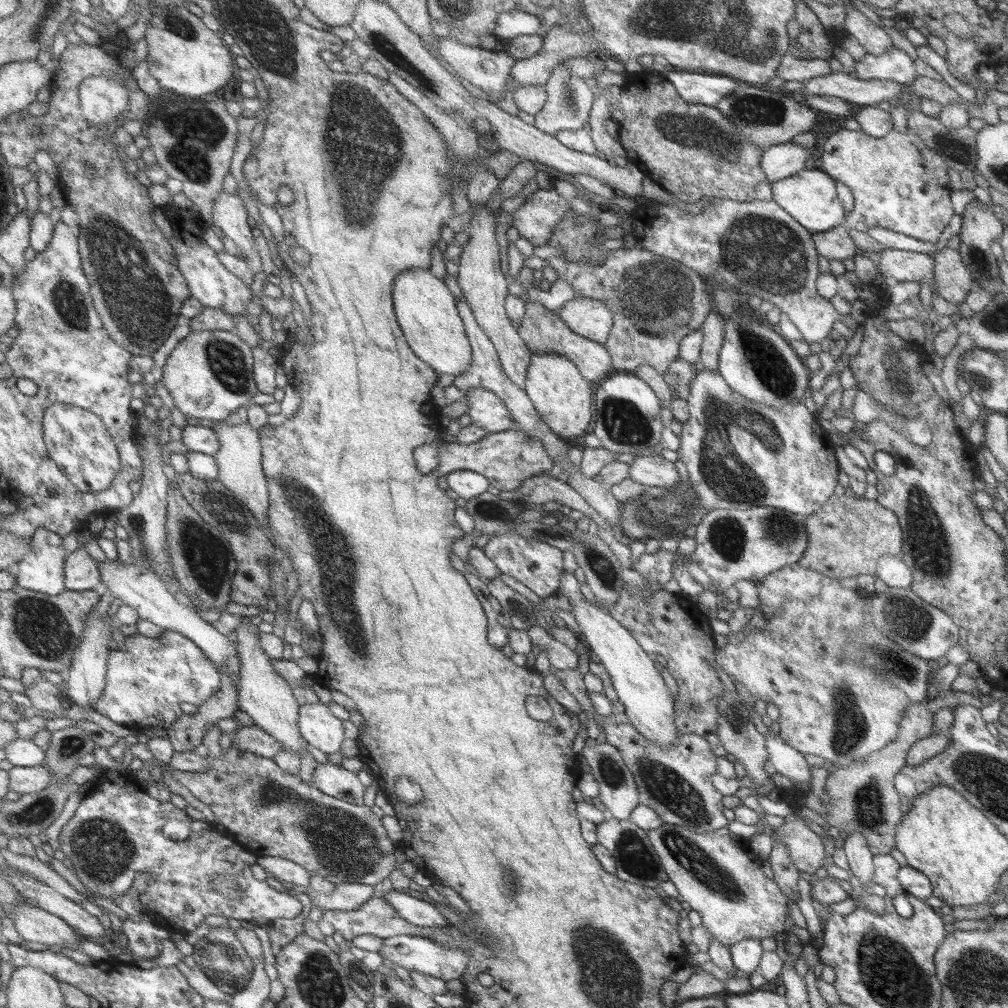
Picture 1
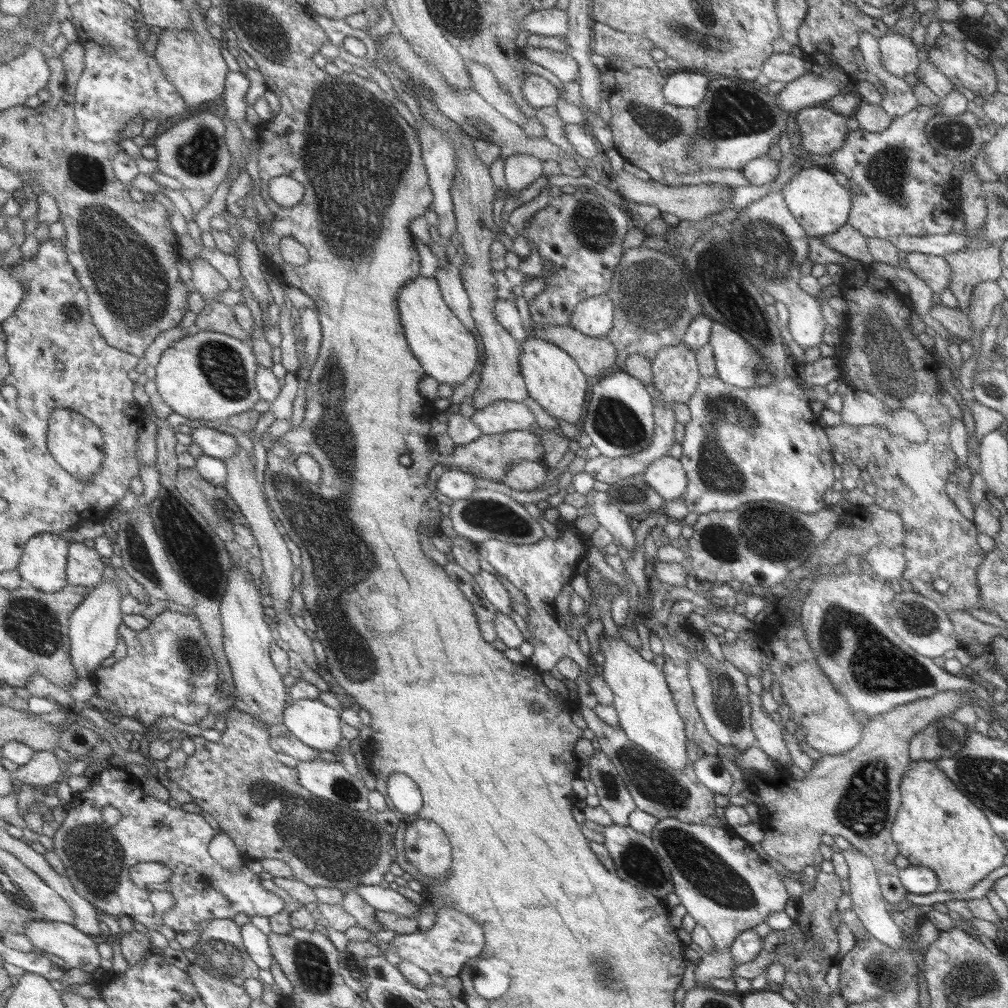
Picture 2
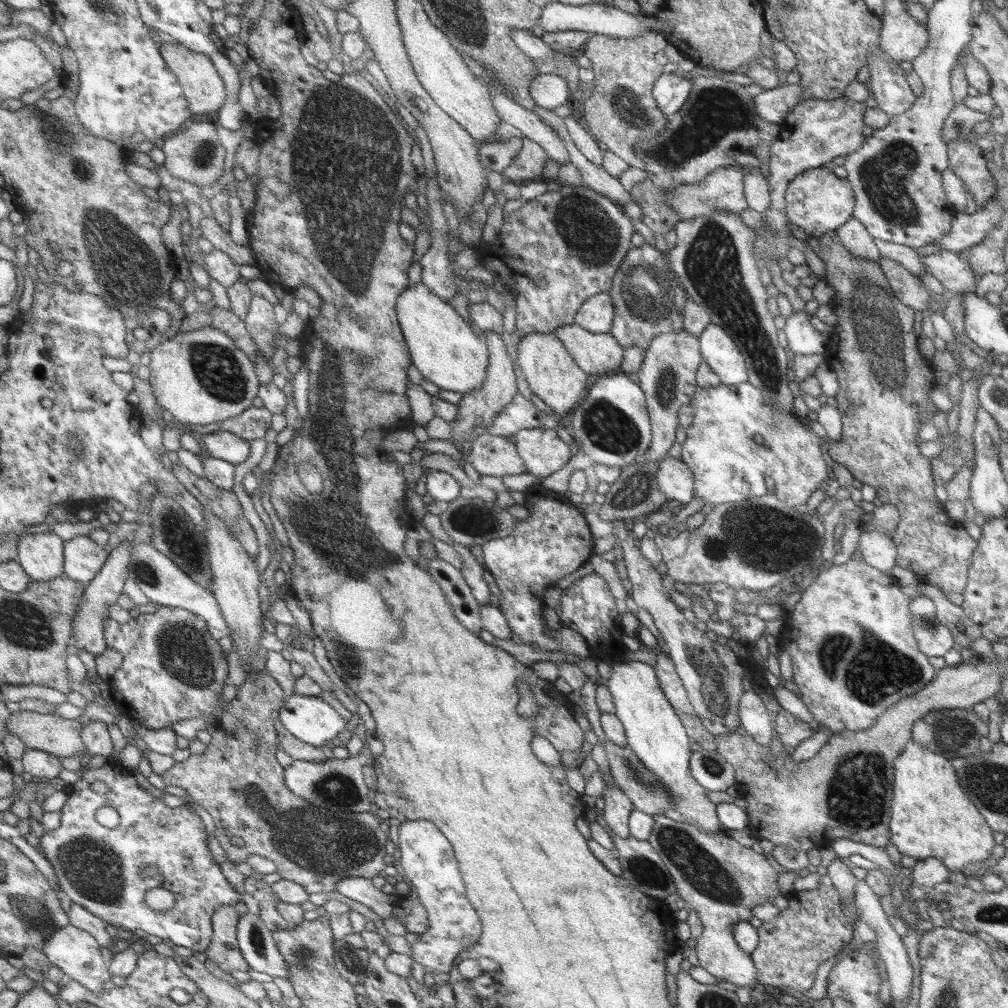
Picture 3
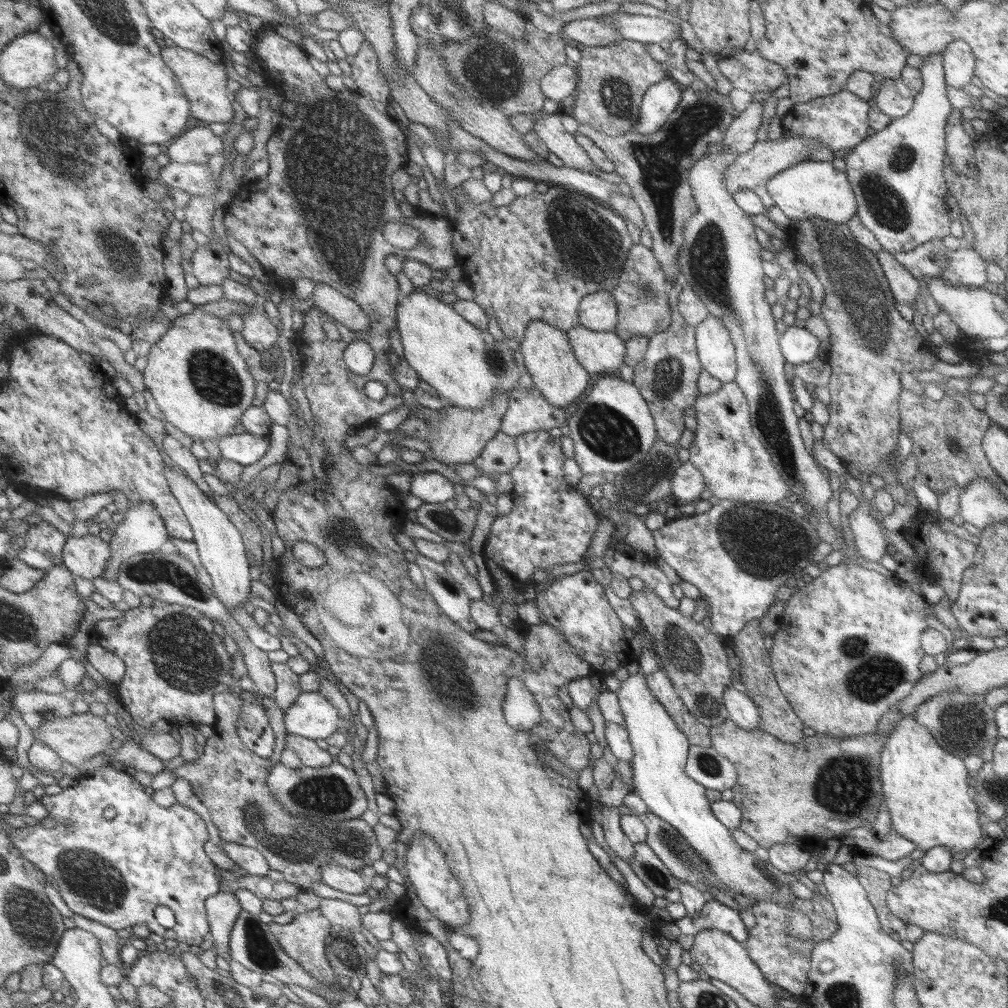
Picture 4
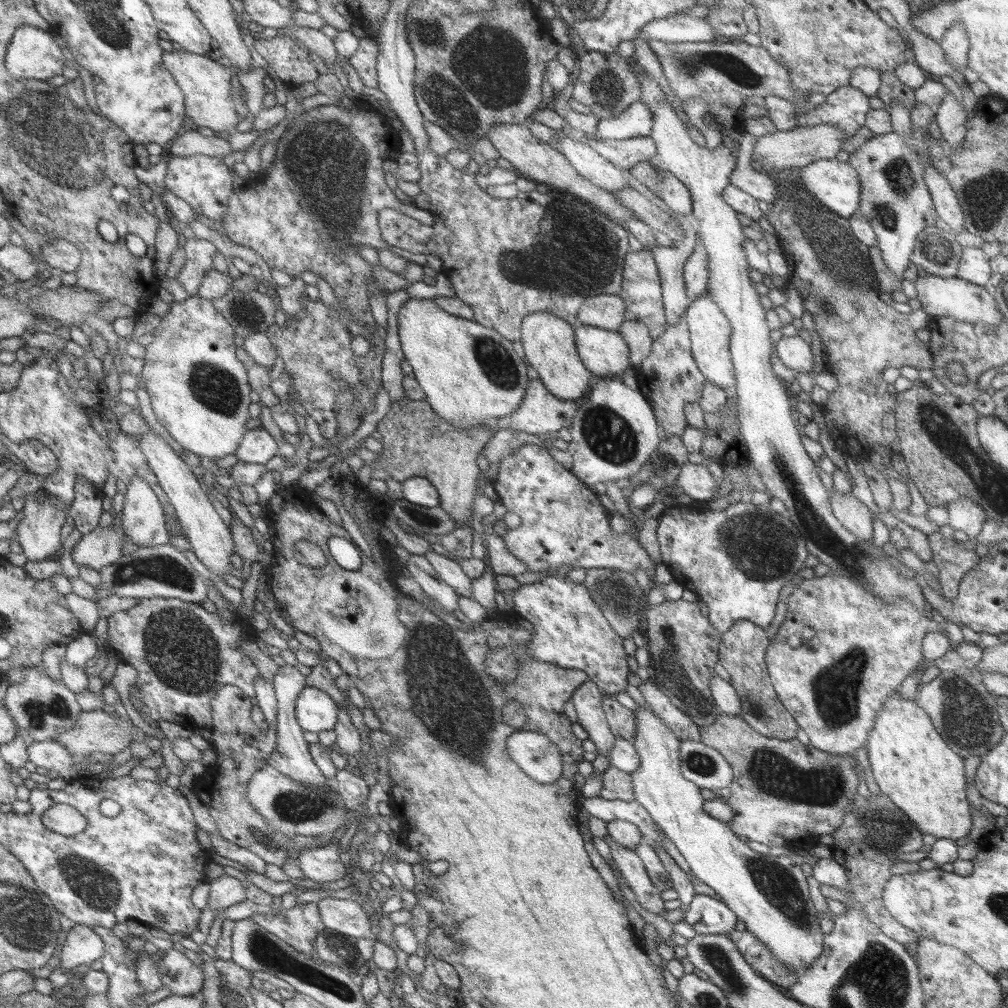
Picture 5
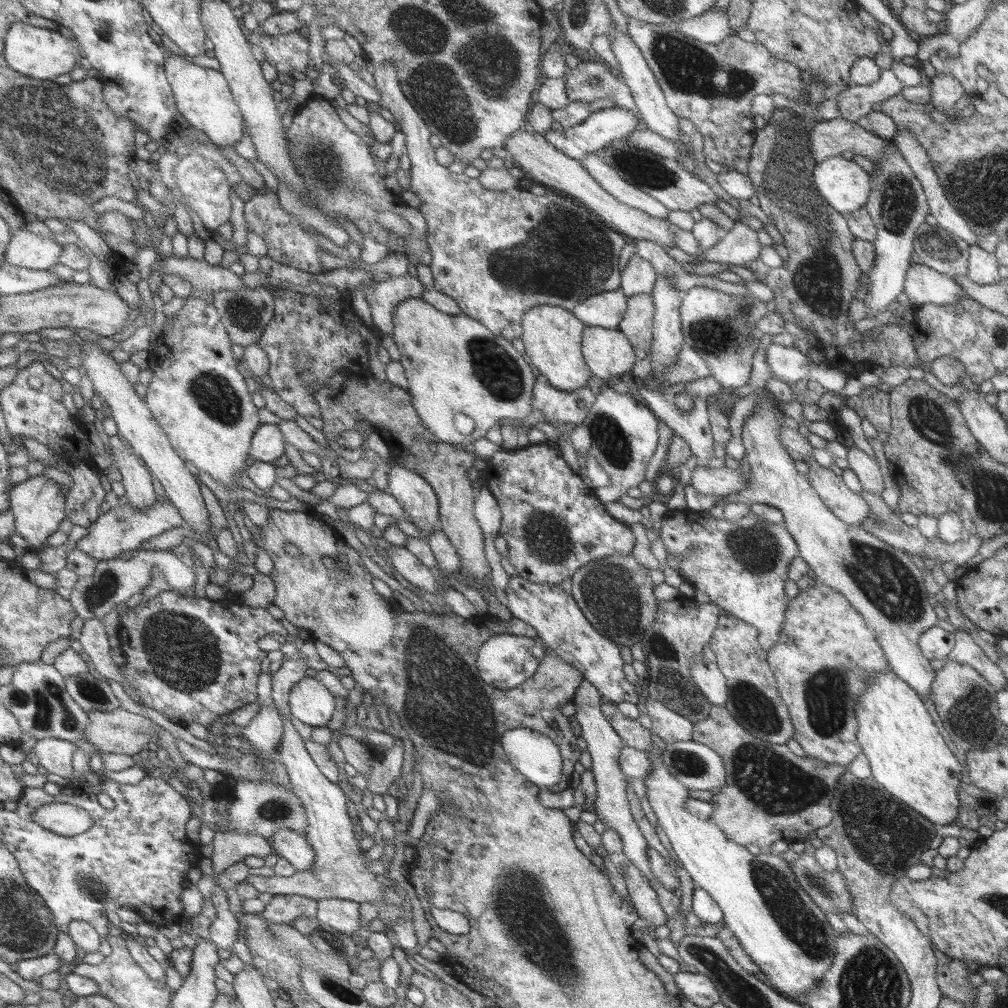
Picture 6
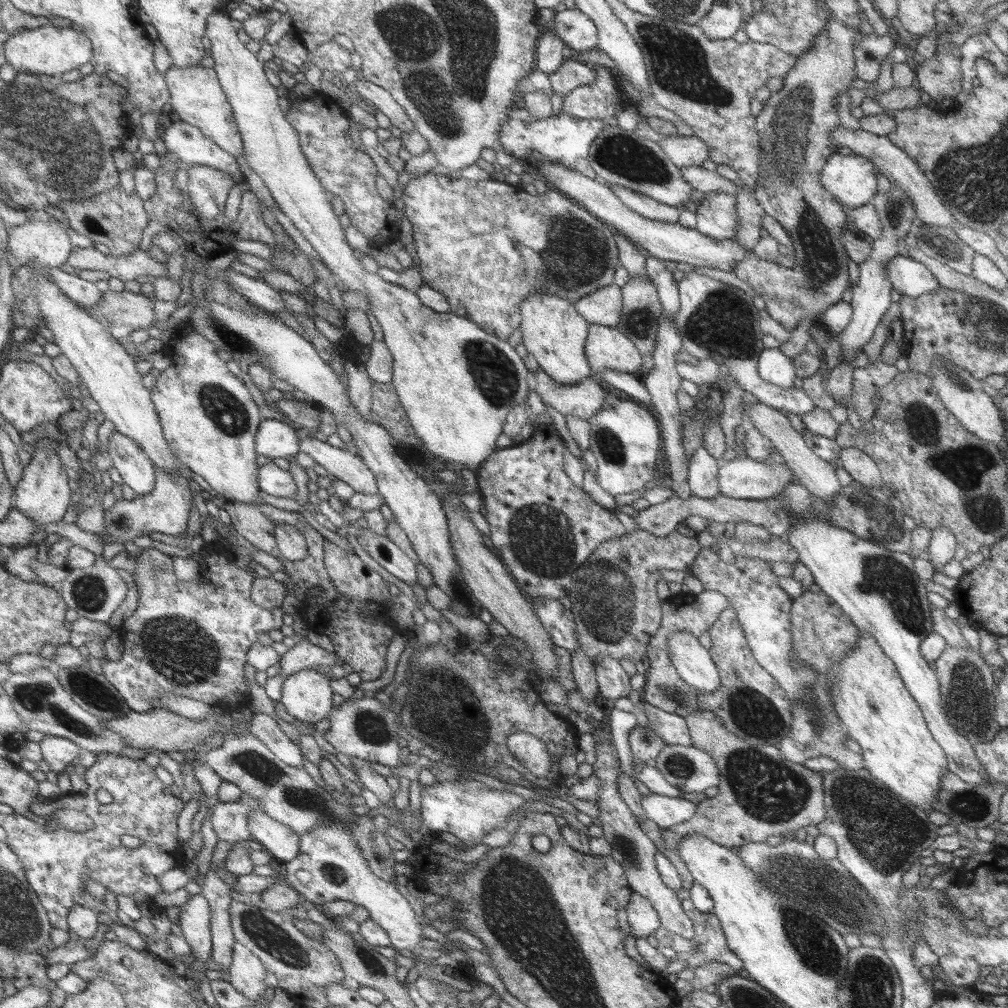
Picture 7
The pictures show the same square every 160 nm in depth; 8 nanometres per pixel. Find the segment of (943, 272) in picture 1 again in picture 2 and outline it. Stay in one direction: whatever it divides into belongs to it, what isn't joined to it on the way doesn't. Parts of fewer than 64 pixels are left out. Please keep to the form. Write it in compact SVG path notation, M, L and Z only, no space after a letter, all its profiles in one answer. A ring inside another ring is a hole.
M999 243L975 248L963 248L945 255L950 270L948 288L957 300L960 311L965 312L972 288L983 281L996 281L1001 276Z

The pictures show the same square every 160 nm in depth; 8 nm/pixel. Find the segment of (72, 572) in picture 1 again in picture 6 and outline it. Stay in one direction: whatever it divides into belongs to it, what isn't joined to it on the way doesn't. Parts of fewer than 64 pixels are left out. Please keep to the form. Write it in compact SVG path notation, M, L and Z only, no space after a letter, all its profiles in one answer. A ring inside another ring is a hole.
M159 501L148 510L137 510L130 504L119 505L103 513L76 548L90 554L95 560L118 559L123 552L137 550L145 540L155 538L173 528L186 527L180 510L170 501Z

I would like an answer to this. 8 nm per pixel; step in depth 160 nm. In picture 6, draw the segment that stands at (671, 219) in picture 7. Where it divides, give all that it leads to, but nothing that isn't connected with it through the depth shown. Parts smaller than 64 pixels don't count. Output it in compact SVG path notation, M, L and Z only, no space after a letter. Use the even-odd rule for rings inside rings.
M596 153L588 154L580 162L603 188L604 192L607 192L617 202L627 205L629 208L642 210L653 218L667 218L668 210L660 202L657 202L645 192L641 192L636 185L629 184L616 173L616 170L607 166L607 163Z

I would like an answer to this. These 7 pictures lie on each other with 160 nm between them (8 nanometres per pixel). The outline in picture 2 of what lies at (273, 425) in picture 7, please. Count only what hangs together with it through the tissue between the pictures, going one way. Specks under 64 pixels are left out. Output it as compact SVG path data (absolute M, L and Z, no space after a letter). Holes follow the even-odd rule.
M206 426L195 429L189 436L193 438L193 443L201 448L204 455L223 461L233 458L233 454L237 454L237 450L240 449L233 436Z

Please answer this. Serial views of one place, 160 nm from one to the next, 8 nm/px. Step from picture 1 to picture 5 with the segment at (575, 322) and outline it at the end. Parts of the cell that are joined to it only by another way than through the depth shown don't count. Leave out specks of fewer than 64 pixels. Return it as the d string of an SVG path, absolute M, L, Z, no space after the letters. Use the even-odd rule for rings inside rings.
M600 294L585 298L576 313L577 324L616 331L624 321L624 302L617 295Z

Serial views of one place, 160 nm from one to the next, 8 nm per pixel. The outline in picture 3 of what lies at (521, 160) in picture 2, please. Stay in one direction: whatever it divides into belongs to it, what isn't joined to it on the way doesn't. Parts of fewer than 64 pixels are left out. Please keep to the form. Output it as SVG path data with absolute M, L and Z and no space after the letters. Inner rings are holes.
M524 137L524 145L520 153L515 157L509 169L501 174L504 181L511 181L518 186L530 180L541 178L544 162L547 162L546 154L540 144Z

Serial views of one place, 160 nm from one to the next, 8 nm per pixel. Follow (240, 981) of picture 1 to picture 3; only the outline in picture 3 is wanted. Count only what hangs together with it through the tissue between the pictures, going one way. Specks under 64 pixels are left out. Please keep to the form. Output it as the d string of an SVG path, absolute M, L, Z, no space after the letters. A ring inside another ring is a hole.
M233 906L219 907L212 920L214 934L206 951L206 959L225 972L235 972L235 970L248 972L251 968L237 944L240 922L237 910Z

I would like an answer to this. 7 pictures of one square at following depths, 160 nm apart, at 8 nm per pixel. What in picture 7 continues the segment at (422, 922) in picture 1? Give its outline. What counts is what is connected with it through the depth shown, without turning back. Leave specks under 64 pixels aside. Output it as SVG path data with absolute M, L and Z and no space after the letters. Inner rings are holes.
M252 812L249 826L252 839L269 851L278 863L287 864L300 855L301 835L277 822L265 812Z

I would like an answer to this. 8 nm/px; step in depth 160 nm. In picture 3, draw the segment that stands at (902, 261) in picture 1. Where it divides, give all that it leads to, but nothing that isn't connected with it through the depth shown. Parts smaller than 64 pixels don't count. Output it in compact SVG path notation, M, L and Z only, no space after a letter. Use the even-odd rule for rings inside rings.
M947 250L931 252L921 257L924 272L942 284L943 294L971 293L976 279L966 262L957 252Z

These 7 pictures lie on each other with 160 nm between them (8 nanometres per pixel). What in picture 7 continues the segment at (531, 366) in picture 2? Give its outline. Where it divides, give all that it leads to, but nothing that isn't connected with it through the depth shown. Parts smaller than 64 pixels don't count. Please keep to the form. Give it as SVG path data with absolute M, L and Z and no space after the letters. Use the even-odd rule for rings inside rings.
M532 294L521 305L522 343L531 356L536 359L553 382L575 385L589 374L589 365L584 353L586 330L589 323L581 316L568 299L553 294Z

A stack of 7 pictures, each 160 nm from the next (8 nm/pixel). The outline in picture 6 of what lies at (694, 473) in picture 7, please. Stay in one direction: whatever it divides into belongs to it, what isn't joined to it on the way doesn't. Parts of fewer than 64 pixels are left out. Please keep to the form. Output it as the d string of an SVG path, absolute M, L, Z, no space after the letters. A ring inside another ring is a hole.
M630 382L630 394L641 402L659 421L671 429L673 435L679 436L689 448L690 454L695 456L696 467L706 466L708 460L713 458L713 442L709 432L707 402L706 398L693 397L693 409L689 413L678 410L669 397L663 396L660 392L648 390L644 386L637 386Z

